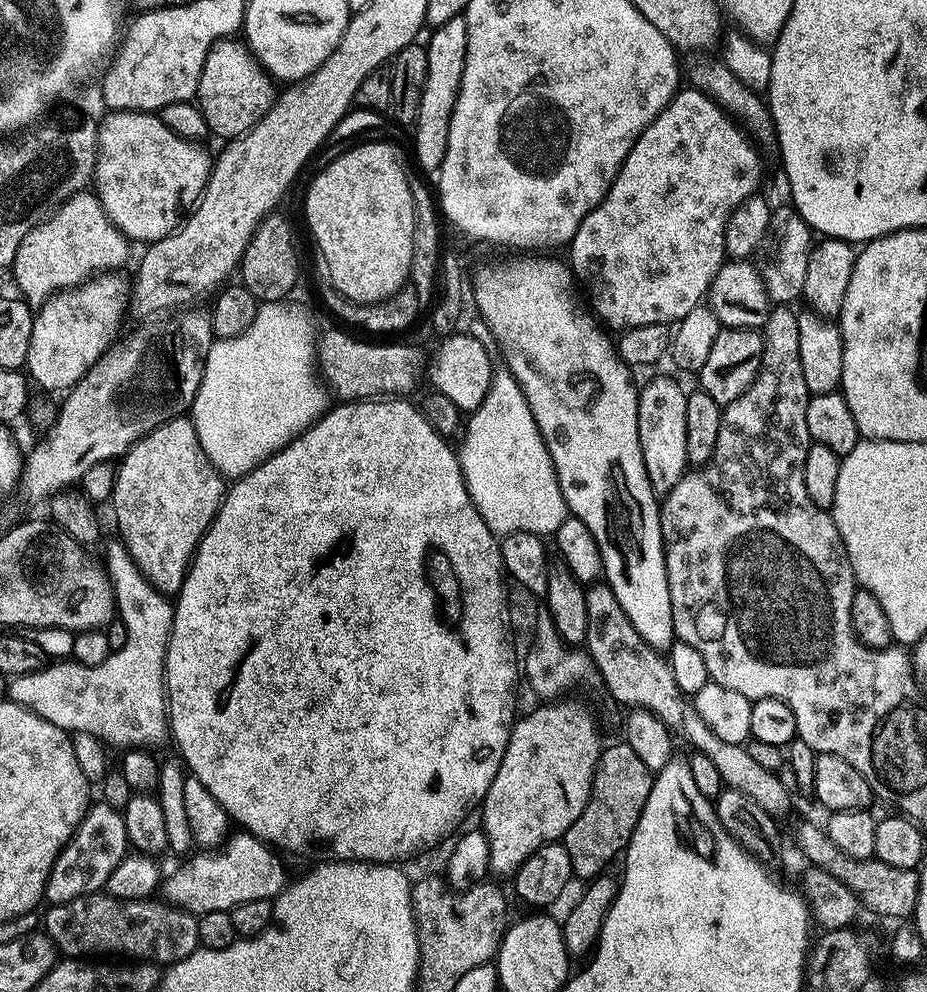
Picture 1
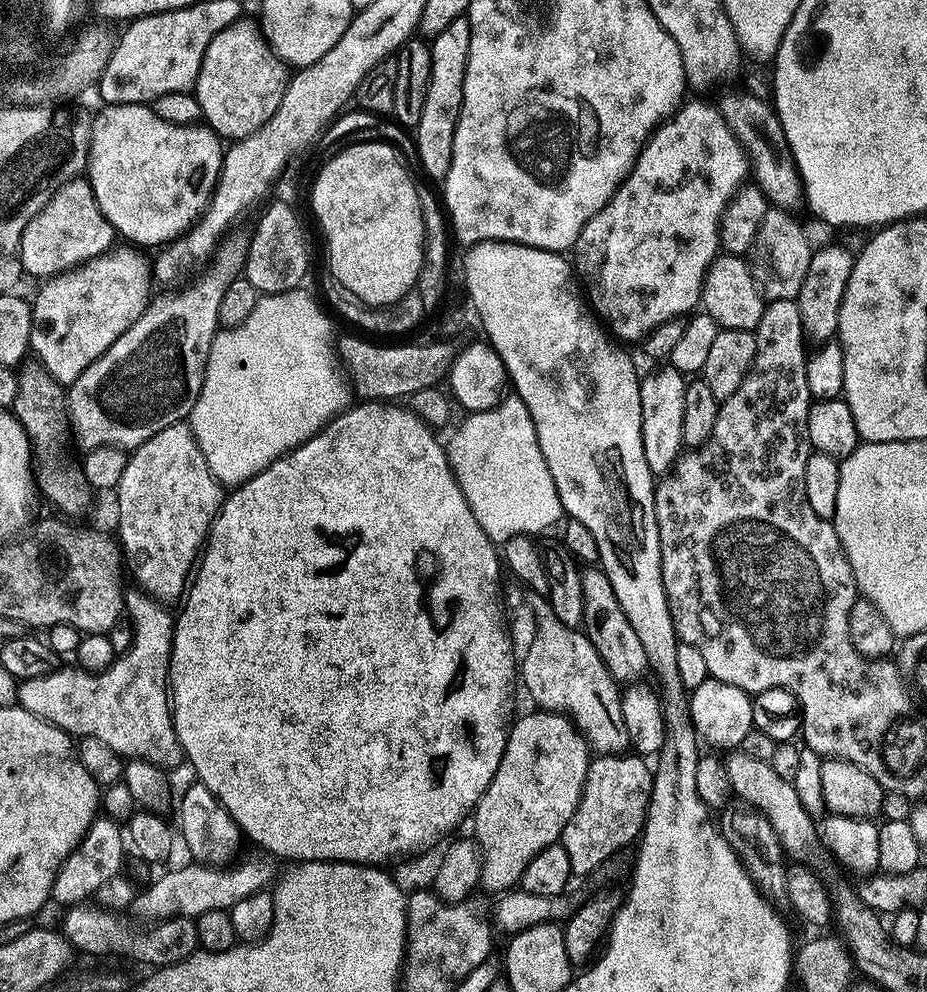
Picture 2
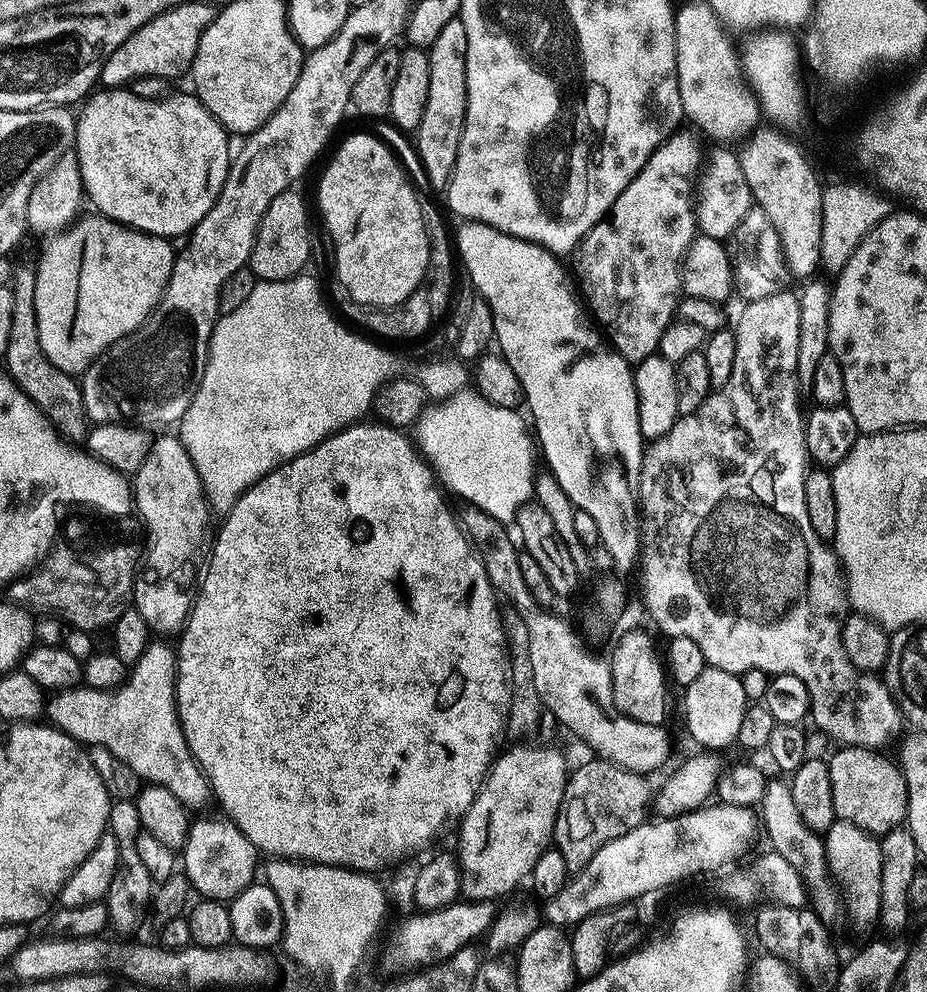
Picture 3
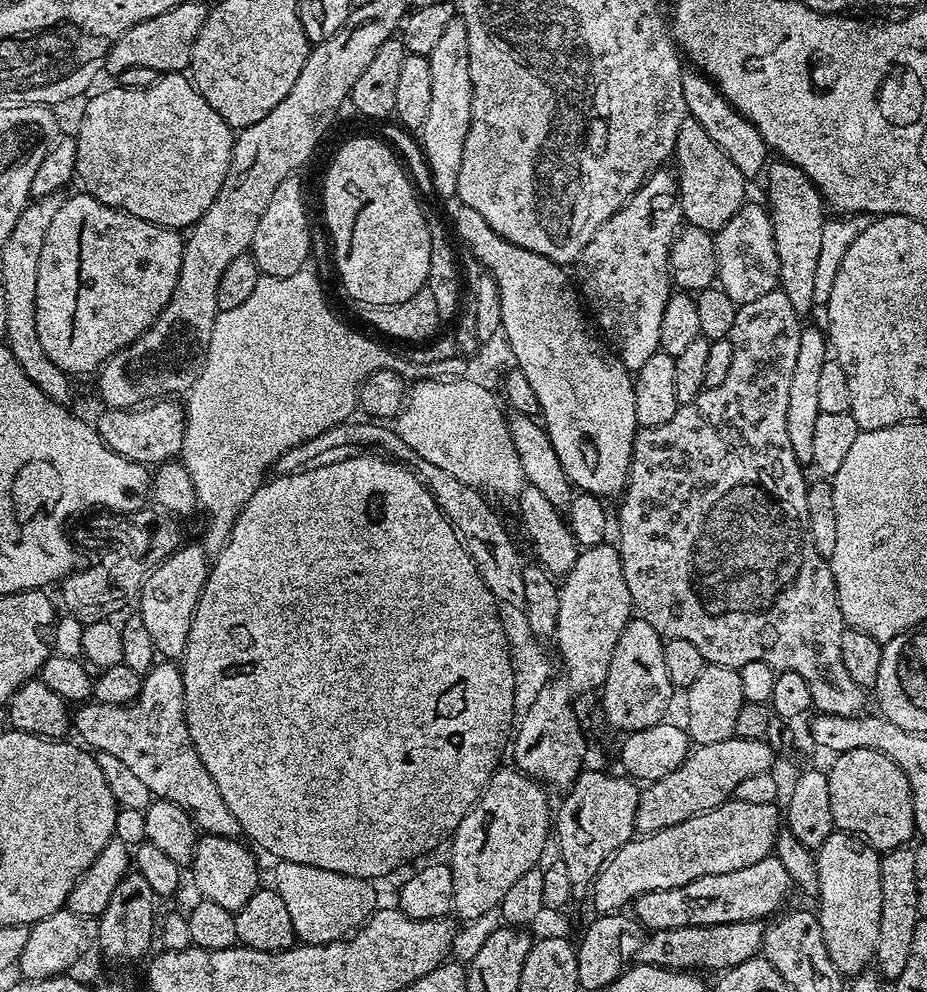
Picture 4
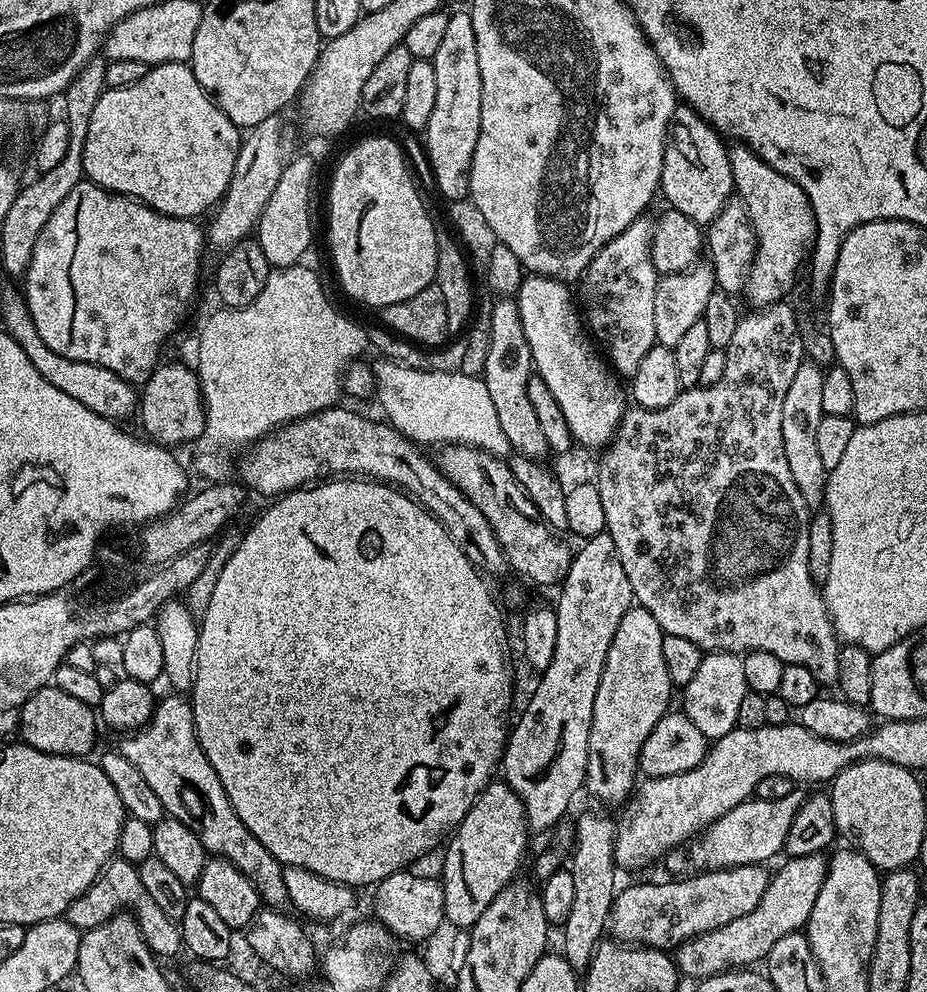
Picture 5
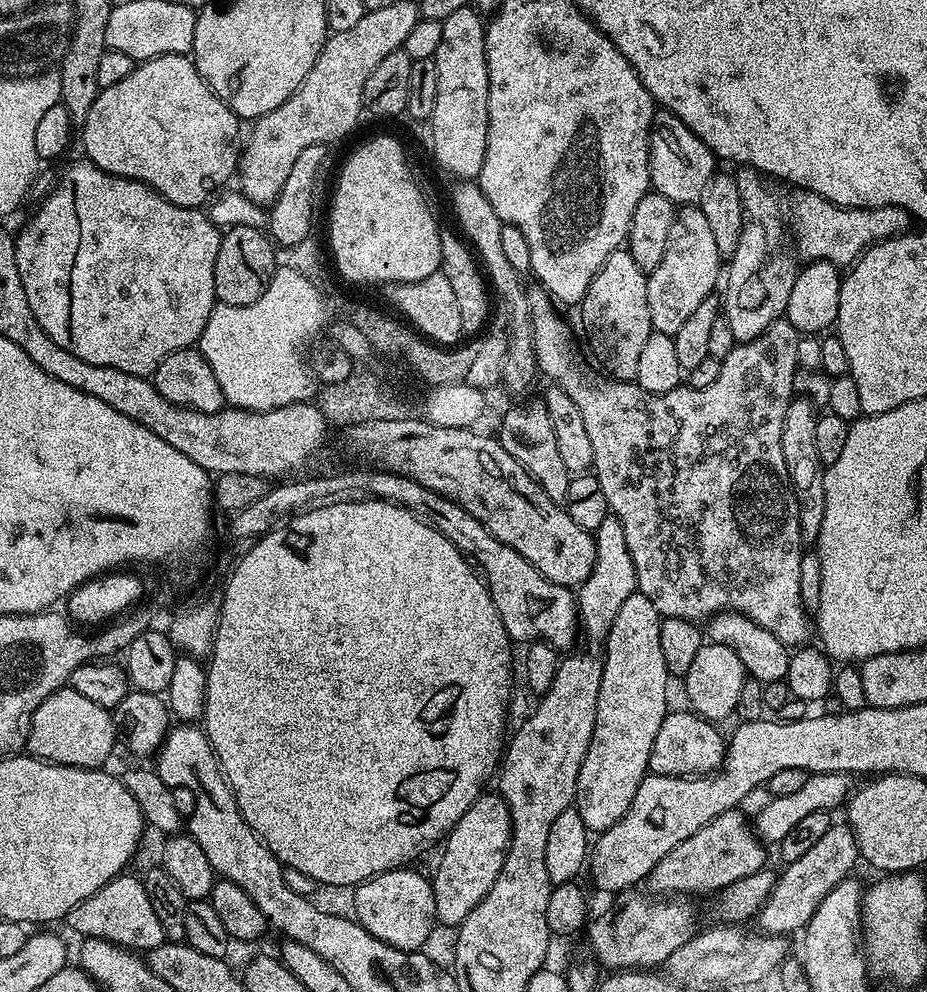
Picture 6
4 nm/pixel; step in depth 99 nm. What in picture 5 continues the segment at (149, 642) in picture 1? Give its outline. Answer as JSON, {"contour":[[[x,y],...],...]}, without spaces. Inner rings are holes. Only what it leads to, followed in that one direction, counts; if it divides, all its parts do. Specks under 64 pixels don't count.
{"contour":[[[171,694],[161,699],[152,713],[152,720],[144,728],[125,735],[118,750],[146,778],[150,790],[158,794],[158,802],[162,802],[165,813],[178,822],[190,826],[194,834],[198,834],[198,842],[206,851],[216,858],[230,861],[258,890],[261,901],[267,907],[283,909],[289,903],[288,884],[284,881],[285,865],[275,860],[246,830],[242,818],[234,810],[214,766],[210,766],[210,758],[202,750],[196,737],[196,727],[192,717],[192,705],[183,695]]]}

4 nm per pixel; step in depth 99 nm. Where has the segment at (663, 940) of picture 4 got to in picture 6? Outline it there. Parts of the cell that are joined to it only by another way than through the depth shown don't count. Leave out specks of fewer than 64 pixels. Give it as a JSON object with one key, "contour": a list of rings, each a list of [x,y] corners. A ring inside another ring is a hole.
{"contour":[[[834,822],[822,834],[805,856],[797,861],[785,865],[777,875],[776,884],[772,887],[770,898],[764,904],[756,922],[759,929],[767,935],[788,936],[790,932],[801,931],[813,917],[814,910],[820,905],[822,898],[826,896],[838,884],[847,879],[859,861],[857,842],[853,836],[852,828],[844,822]]]}

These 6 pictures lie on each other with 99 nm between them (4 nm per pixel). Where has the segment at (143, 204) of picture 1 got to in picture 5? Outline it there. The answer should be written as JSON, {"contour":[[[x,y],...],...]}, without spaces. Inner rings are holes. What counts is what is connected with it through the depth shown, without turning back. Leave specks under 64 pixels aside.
{"contour":[[[157,64],[149,67],[138,82],[130,86],[118,86],[117,88],[105,87],[98,102],[95,103],[94,112],[90,117],[90,126],[86,135],[84,154],[84,175],[93,184],[102,186],[108,192],[117,192],[123,196],[131,196],[134,200],[141,200],[146,206],[153,208],[155,212],[161,212],[167,216],[186,216],[200,218],[204,211],[215,209],[224,196],[224,191],[230,186],[230,178],[234,174],[234,162],[238,162],[240,145],[242,143],[241,129],[236,127],[230,118],[216,105],[215,99],[208,95],[208,91],[194,78],[191,67],[183,64]]]}

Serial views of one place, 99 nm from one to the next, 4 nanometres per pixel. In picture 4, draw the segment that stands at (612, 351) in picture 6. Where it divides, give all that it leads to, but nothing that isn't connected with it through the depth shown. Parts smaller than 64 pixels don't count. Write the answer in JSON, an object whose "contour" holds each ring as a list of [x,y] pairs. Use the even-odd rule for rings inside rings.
{"contour":[[[668,170],[653,172],[645,184],[625,202],[624,207],[619,208],[606,222],[602,222],[594,238],[586,242],[580,259],[575,265],[579,295],[594,324],[596,319],[595,327],[599,335],[607,341],[611,351],[615,352],[616,357],[633,374],[655,352],[660,351],[662,314],[666,314],[666,302],[674,291],[674,281],[668,270],[668,255],[672,249],[672,243],[676,240],[676,233],[682,227],[680,187],[676,185],[675,175],[671,171],[664,171]]]}

